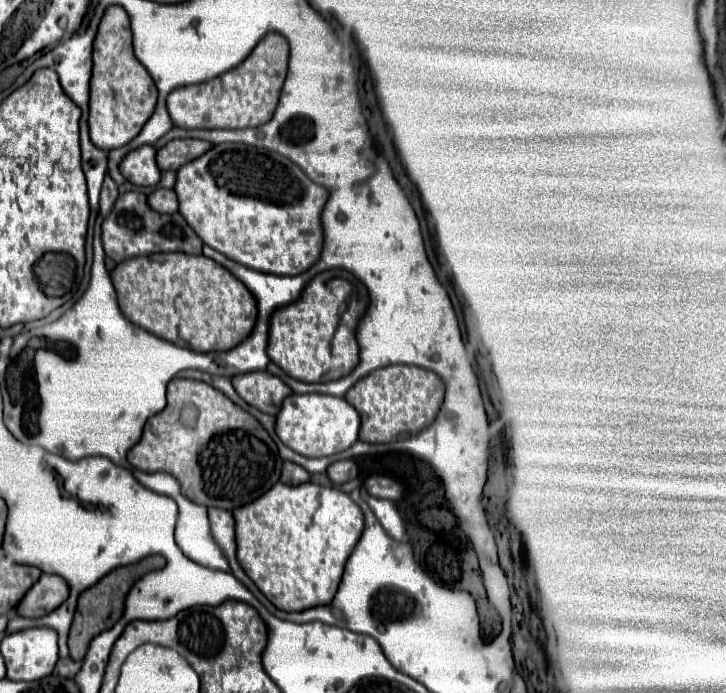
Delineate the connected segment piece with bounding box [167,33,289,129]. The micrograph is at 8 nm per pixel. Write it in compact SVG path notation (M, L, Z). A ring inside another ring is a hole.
M279 33L265 35L251 55L235 69L199 83L175 89L167 99L167 109L177 127L183 129L243 129L267 123L279 103L281 87L287 75L289 43Z

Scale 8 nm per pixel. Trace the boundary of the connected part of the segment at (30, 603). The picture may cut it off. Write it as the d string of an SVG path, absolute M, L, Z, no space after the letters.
M43 573L17 605L17 613L23 617L43 617L49 611L57 609L67 597L69 597L67 581L59 575Z

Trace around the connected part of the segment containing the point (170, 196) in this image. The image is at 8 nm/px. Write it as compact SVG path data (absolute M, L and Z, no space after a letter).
M155 189L149 195L149 205L159 213L177 213L177 195L173 189Z

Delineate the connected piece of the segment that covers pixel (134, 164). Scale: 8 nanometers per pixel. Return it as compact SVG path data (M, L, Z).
M145 145L145 147L139 147L137 151L131 151L121 161L121 173L133 185L141 185L141 187L157 185L161 179L161 171L157 167L155 155L157 155L157 151L151 145Z

